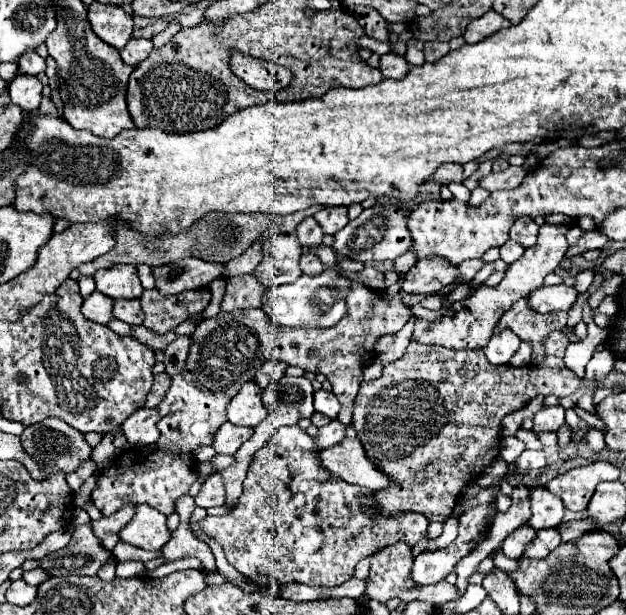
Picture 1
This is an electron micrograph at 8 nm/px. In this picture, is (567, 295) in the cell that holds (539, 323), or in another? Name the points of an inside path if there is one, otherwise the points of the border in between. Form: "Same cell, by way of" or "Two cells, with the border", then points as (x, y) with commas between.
Two cells, with the border (529, 297), (529, 307), (532, 310), (535, 310), (536, 312), (567, 313)

